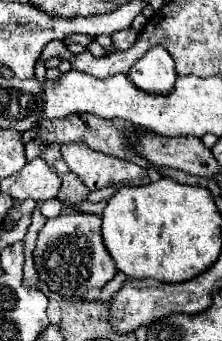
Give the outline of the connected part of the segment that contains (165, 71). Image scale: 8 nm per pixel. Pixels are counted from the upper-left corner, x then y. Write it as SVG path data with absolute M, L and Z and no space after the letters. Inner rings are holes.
M154 46L130 68L128 78L142 92L168 94L174 90L178 74L172 56L162 46Z

